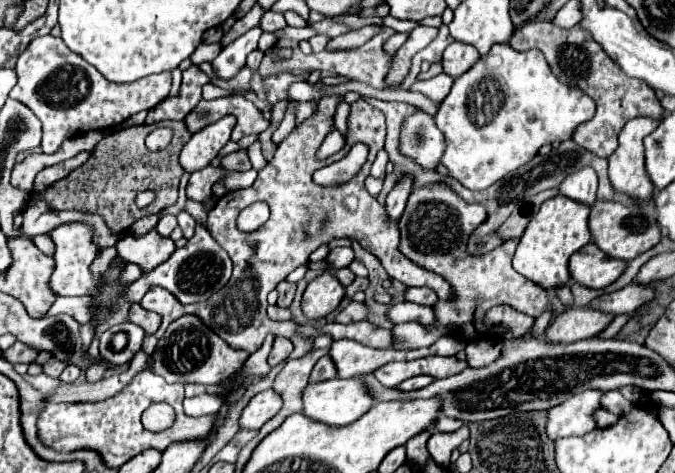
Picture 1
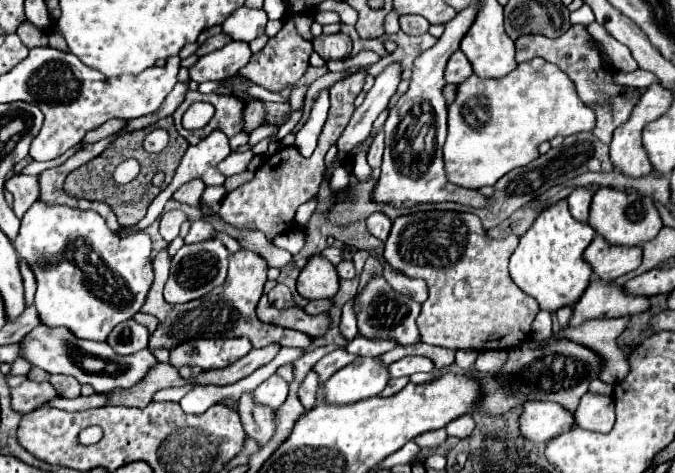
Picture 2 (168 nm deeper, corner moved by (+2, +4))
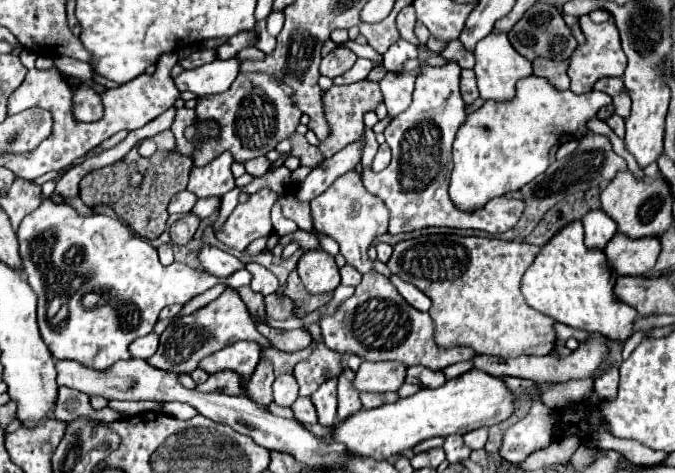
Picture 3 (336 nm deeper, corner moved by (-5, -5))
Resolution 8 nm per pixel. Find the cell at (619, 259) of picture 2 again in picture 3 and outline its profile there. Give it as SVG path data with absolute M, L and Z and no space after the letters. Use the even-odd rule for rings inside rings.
M615 234L605 248L605 254L619 276L643 276L655 266L659 250L659 236L627 238L625 234Z

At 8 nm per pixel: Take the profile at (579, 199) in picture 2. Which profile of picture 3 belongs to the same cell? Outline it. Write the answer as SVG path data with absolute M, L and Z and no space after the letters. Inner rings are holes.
M591 210L581 220L585 226L585 244L593 250L605 250L607 242L615 236L617 226L603 210Z

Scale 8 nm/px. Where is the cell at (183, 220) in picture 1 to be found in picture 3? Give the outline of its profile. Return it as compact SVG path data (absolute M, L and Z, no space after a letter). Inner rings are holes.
M205 246L199 254L199 260L201 260L203 268L215 276L229 276L229 274L245 268L245 264L239 258L227 254L219 248L213 248L213 246Z

